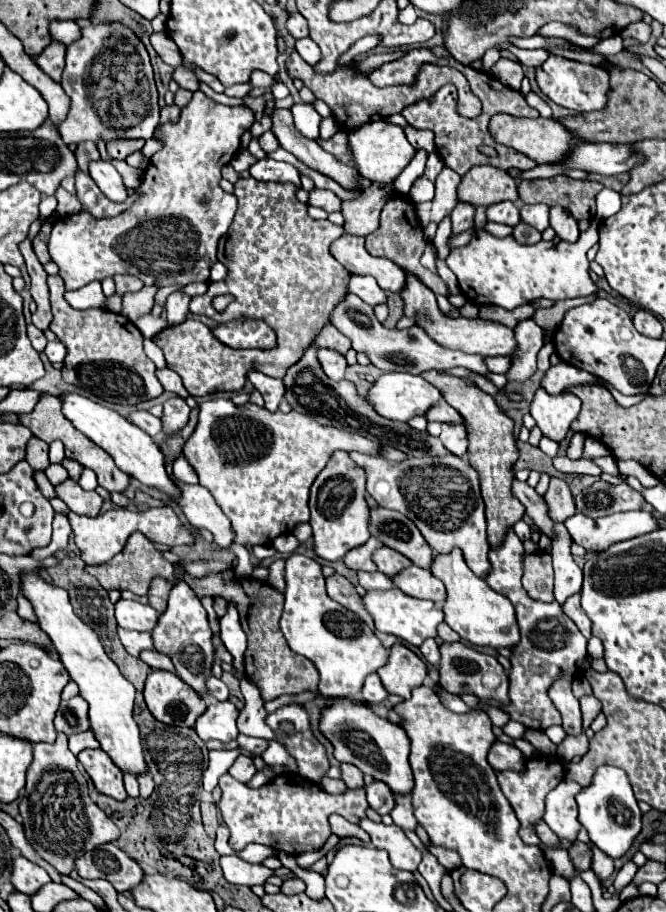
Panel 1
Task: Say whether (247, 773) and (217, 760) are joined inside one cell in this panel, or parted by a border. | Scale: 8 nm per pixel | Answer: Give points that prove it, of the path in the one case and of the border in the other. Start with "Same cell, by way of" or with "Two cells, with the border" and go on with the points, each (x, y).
Two cells, with the border (227, 774), (228, 769), (234, 764), (234, 761), (236, 761), (236, 759), (241, 754), (244, 754), (245, 756), (252, 758)

